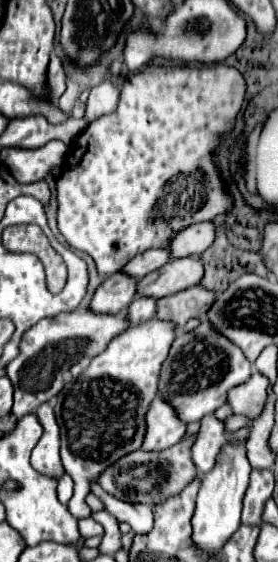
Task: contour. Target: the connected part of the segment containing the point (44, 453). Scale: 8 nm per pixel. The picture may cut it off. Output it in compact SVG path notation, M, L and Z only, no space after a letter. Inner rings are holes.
M47 403L43 407L39 407L37 415L39 415L39 421L43 423L45 433L31 453L31 465L41 475L51 477L51 479L59 479L65 473L61 459L59 459L59 427L57 427L53 411Z

